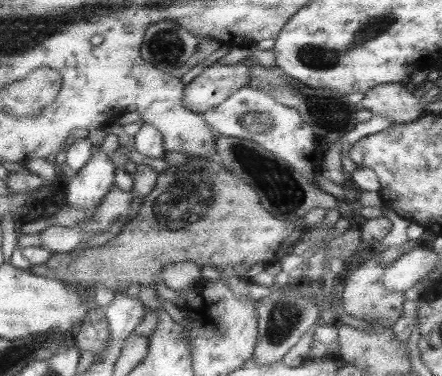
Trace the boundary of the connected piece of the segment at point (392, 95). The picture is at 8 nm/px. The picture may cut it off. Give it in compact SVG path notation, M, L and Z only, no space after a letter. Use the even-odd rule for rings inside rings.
M401 83L375 85L355 105L357 110L365 108L374 116L389 117L395 125L415 121L425 112L424 104Z

